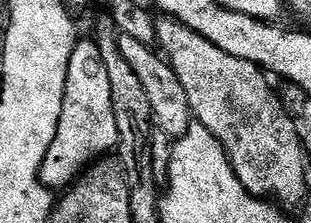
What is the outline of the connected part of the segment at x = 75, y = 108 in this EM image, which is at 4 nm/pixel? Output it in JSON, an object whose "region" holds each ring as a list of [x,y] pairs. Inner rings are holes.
{"region":[[[94,40],[77,41],[66,72],[58,132],[44,157],[40,183],[53,192],[71,187],[93,162],[111,155],[117,149],[119,140],[114,100],[110,100],[110,76],[102,61],[102,52]]]}

